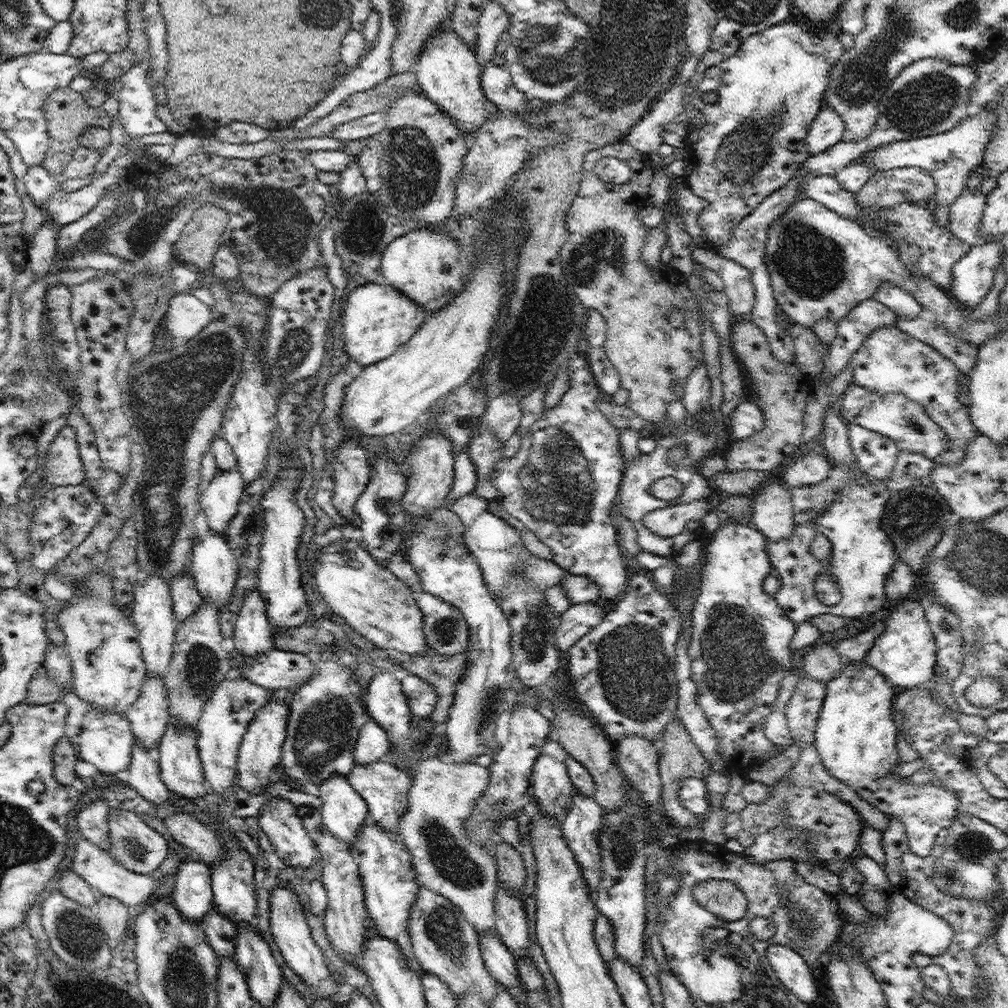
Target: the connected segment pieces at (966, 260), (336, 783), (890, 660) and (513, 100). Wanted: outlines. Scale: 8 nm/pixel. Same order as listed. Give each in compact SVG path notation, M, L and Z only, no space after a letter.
M980 242L954 263L951 286L944 292L960 307L976 309L994 284L998 263L1003 263L1005 258L1002 242Z
M332 776L329 780L321 783L319 787L321 807L321 823L323 828L331 833L337 840L343 841L354 852L354 846L362 833L363 825L369 820L369 809L360 794L357 794L344 776Z
M914 595L904 599L902 602L894 603L891 606L893 610L888 614L885 620L886 630L876 638L874 646L868 651L865 660L868 665L878 669L878 671L890 681L892 687L900 691L928 683L928 681L934 677L937 664L937 646L934 633L930 628L930 623L925 617L924 608L922 608L922 605Z
M486 63L481 67L481 88L486 99L504 111L522 114L524 111L534 111L534 101L514 85L510 76L510 67L504 63L496 65Z

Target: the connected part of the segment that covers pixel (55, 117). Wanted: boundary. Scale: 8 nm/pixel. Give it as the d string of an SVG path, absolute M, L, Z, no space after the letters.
M68 87L54 90L44 103L44 116L48 120L49 147L44 155L42 166L52 175L59 177L64 167L70 162L75 150L79 148L79 136L84 128L90 126L110 129L112 117L101 107L91 107L86 103L82 93L74 92Z

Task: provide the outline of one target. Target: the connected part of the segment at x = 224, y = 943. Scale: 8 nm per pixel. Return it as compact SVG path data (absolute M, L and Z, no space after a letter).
M219 911L208 912L206 918L199 921L199 924L206 934L206 940L214 954L222 961L224 958L233 958L236 950L236 938L238 938L238 929L231 920L219 916Z

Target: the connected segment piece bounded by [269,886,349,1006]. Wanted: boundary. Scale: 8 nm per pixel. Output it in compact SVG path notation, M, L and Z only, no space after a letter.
M284 886L284 888L274 888L270 898L269 921L271 932L286 964L302 978L304 984L308 984L310 994L314 994L314 998L318 998L318 1000L320 998L328 998L328 1000L336 1002L338 1006L345 1006L349 997L340 993L340 984L336 983L336 980L332 978L332 972L328 969L325 956L314 941L298 894L294 894L292 888Z

